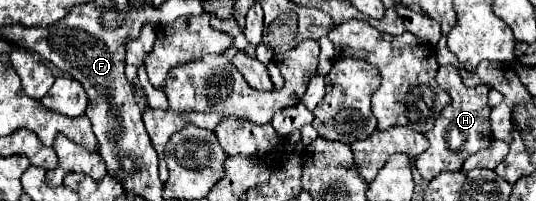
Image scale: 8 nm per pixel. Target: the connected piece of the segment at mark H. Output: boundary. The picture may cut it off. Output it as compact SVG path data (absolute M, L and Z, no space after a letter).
M439 66L437 84L447 94L451 94L451 104L445 106L443 114L439 114L439 118L435 120L435 128L431 132L427 132L429 148L415 158L415 168L419 170L419 174L425 180L433 180L443 170L451 170L451 172L461 170L463 162L471 154L479 152L481 148L487 148L491 144L491 140L493 140L491 126L489 126L491 108L487 104L487 94L489 94L491 86L479 84L475 88L467 88L461 82L461 76L459 76L455 66Z

